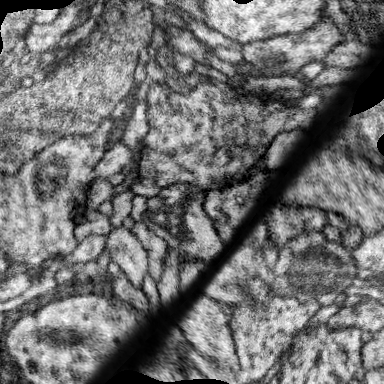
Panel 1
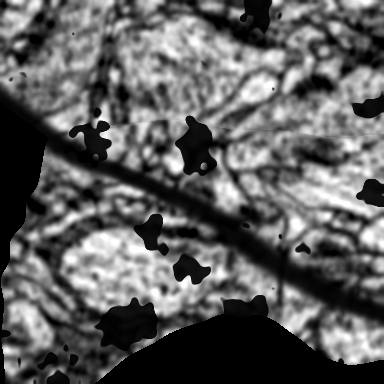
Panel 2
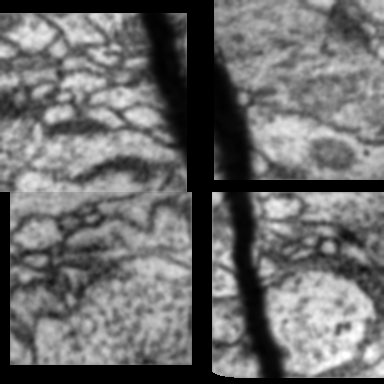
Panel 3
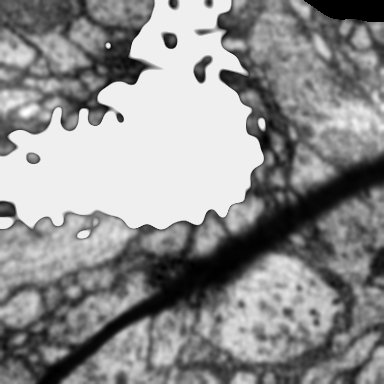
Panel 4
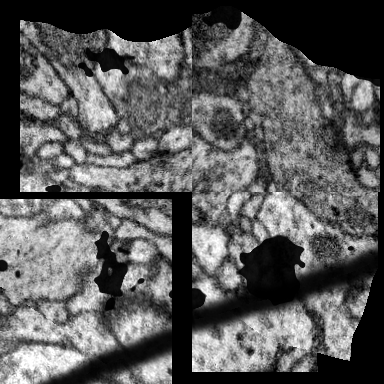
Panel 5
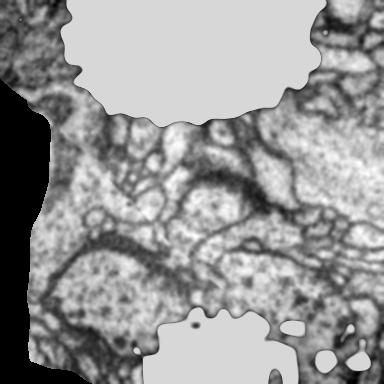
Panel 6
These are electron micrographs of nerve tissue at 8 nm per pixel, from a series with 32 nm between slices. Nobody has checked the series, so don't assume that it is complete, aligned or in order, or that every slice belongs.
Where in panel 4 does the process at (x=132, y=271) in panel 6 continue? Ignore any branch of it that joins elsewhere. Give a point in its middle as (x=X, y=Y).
(x=262, y=312)

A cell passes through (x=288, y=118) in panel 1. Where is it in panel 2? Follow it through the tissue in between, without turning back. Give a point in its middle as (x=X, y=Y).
(x=165, y=79)

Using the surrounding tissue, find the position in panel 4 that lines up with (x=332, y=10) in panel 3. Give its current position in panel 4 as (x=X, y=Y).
(x=328, y=62)

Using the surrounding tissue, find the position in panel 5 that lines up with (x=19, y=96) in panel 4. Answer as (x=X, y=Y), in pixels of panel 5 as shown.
(x=47, y=133)

